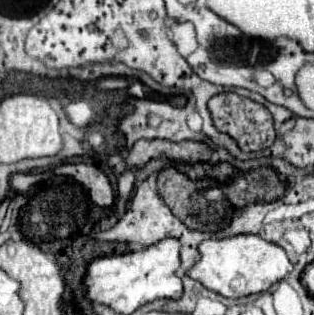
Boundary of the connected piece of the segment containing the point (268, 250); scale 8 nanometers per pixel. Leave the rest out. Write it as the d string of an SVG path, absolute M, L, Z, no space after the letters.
M235 235L227 239L207 239L201 243L201 259L189 277L203 283L209 291L215 291L223 297L243 297L251 293L267 291L277 281L285 279L293 271L293 265L283 247L261 239L259 235Z

